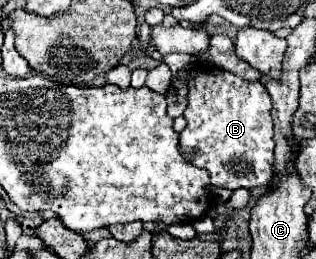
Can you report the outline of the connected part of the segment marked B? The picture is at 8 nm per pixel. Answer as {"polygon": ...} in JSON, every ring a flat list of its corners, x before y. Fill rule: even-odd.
{"polygon":[[218,68,198,70,198,76,188,82,188,108,184,110,184,118,188,124,180,132,180,150,192,164,210,172,212,186,236,190,270,184,274,178,274,128,270,108,272,100,262,82,248,82],[192,148,196,150,194,156,188,154]]}

